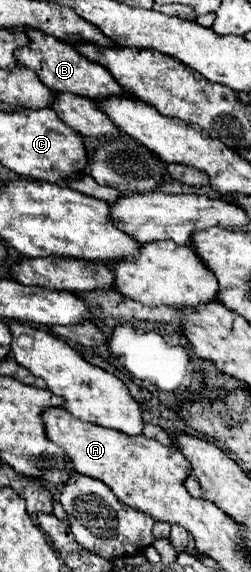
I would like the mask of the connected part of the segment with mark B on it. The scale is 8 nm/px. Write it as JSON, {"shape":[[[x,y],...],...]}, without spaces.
{"shape":[[[25,32],[25,34],[29,36],[29,48],[21,48],[21,52],[17,52],[17,60],[21,66],[31,68],[49,90],[73,92],[89,100],[125,94],[125,90],[117,84],[117,80],[109,74],[107,68],[83,58],[71,44],[61,44],[61,40],[53,40],[53,36],[41,36],[41,32]]]}

